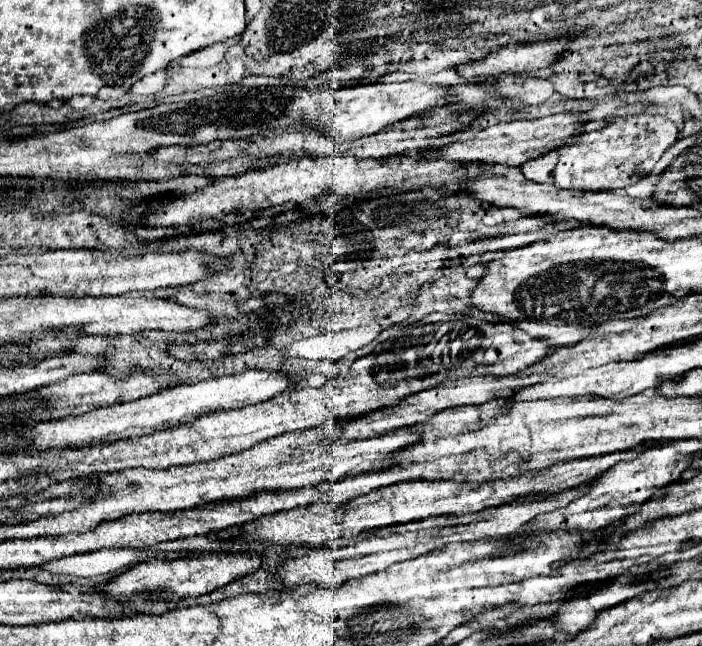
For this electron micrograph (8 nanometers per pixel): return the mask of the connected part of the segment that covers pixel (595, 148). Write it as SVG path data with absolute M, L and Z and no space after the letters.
M640 113L614 119L598 131L578 137L560 149L554 184L564 190L612 191L636 184L652 173L664 151L678 139L676 125L662 115Z

